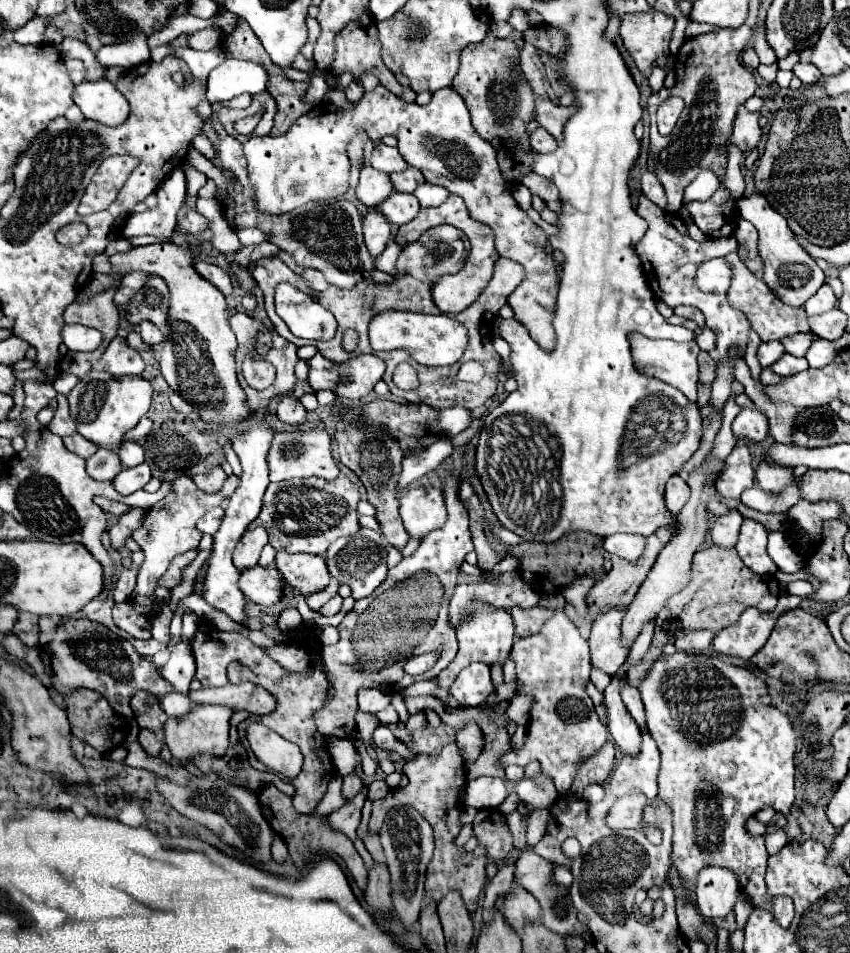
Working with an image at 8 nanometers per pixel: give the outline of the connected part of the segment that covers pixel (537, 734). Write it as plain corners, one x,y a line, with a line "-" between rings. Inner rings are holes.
543,594
541,606
553,610
553,616
543,624
539,634
521,638
513,644
511,656
517,664
517,684
521,694
531,694
535,704
531,708
531,720
527,738
521,748
509,750
499,758
499,766
519,764
527,766
531,760
539,760
543,772
547,772
559,792
569,790
577,764
593,756
607,740
609,730
601,724
591,698
585,692
585,684
591,672
589,644
579,634
577,626
565,614
565,598
557,594

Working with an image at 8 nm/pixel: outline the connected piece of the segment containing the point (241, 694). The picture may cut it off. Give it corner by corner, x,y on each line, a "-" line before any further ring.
229,682
223,688
201,688
197,692
191,692
189,696
197,704
223,704
233,710
247,710
257,716
269,714
273,712
273,706
277,706
273,694
267,694
263,686
257,686
253,682

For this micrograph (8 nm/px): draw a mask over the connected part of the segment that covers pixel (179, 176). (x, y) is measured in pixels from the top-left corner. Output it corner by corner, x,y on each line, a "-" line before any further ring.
177,166
159,186
157,194
157,206
139,212
129,214
123,226
125,238
135,238
143,234
153,236
171,236
177,224
177,212
181,210
185,198
187,198
187,180
181,166

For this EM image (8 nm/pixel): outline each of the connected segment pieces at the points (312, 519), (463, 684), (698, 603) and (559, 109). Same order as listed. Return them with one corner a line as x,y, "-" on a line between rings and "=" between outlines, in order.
337,476
335,480
305,478
305,480
285,480
269,484
263,508
257,520
249,528
265,526
269,534
269,544
275,550
289,552
313,552
325,554
325,550
341,536
353,536
359,526
359,490
347,476
=
475,662
463,669
455,684
451,686
451,696
465,708
483,708
487,715
499,726
506,728
507,717
499,715
487,704
489,694
493,692
490,667
481,662
=
707,546
699,550
693,556
691,566
691,578
685,586
685,590
673,594
669,602
663,606
661,614
657,616
655,636
649,646
649,652
639,662
655,662
661,656
661,648
665,642
675,642
681,634
697,628
709,628
713,632
719,632
727,626
731,626
745,608
753,606
757,610
769,612
777,606
777,596
781,592
781,586
777,584
775,576
771,574
755,574
749,570
735,548
719,548
719,546
=
535,94
535,112
533,112
533,120
545,128
551,136
555,136
557,140
561,140
561,132
563,132
563,124
567,122
567,118
575,108
563,108
563,106
555,106
549,98
543,98
539,94

